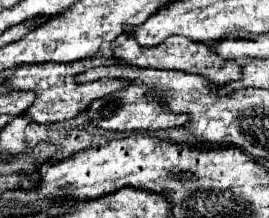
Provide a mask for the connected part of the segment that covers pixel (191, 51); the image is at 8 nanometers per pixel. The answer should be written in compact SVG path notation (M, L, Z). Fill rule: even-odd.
M178 35L168 37L164 43L160 43L156 47L142 47L136 41L132 41L132 45L128 45L128 47L116 47L114 59L124 61L128 65L136 65L136 67L198 73L198 75L208 77L210 81L214 81L218 85L228 85L232 81L242 79L242 63L238 63L234 59L222 59L206 43L200 43L200 41L194 41L194 39L188 39L188 37L178 37Z

